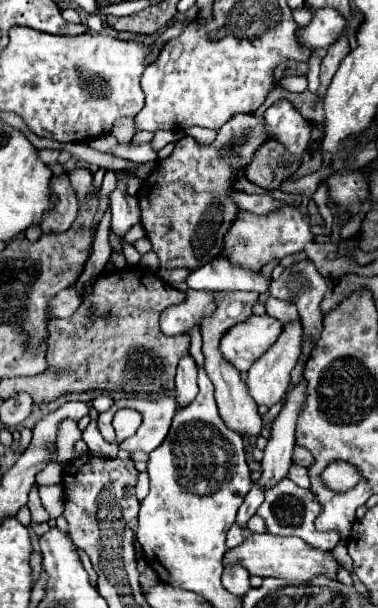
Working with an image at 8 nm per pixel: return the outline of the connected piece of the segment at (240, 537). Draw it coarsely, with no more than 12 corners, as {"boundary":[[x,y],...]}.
{"boundary":[[237,524],[229,528],[227,548],[239,546],[249,534],[249,530]]}

